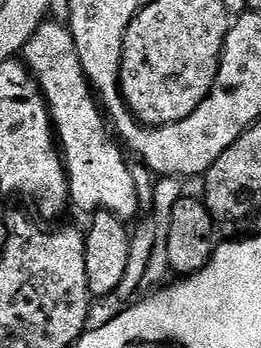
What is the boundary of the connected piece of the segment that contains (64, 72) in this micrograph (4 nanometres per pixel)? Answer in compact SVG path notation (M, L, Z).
M44 22L35 30L23 51L23 60L37 77L37 85L49 105L65 173L69 175L69 199L75 204L77 200L78 206L86 208L89 214L110 212L121 221L132 221L141 200L137 197L137 180L125 161L126 153L115 139L102 109L94 103L95 93L79 62L68 27L64 23L51 23Z

